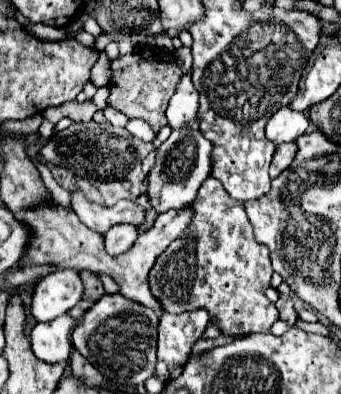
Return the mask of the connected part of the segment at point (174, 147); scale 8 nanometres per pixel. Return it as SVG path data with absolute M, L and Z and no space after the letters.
M172 130L170 138L166 142L162 142L156 152L158 152L156 166L146 176L146 180L148 180L146 196L152 204L152 208L158 214L168 212L168 210L188 208L194 202L204 178L210 176L212 142L208 142L198 130Z

